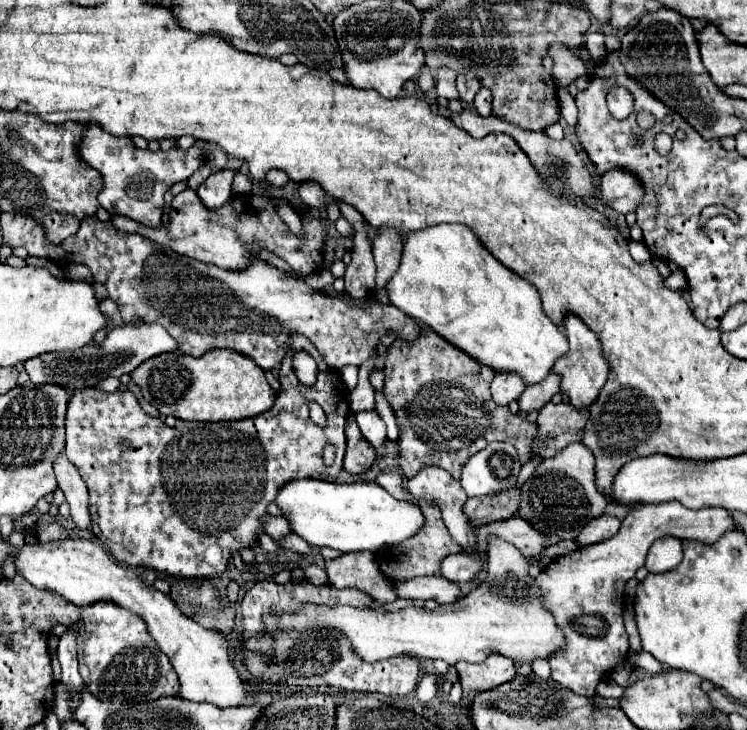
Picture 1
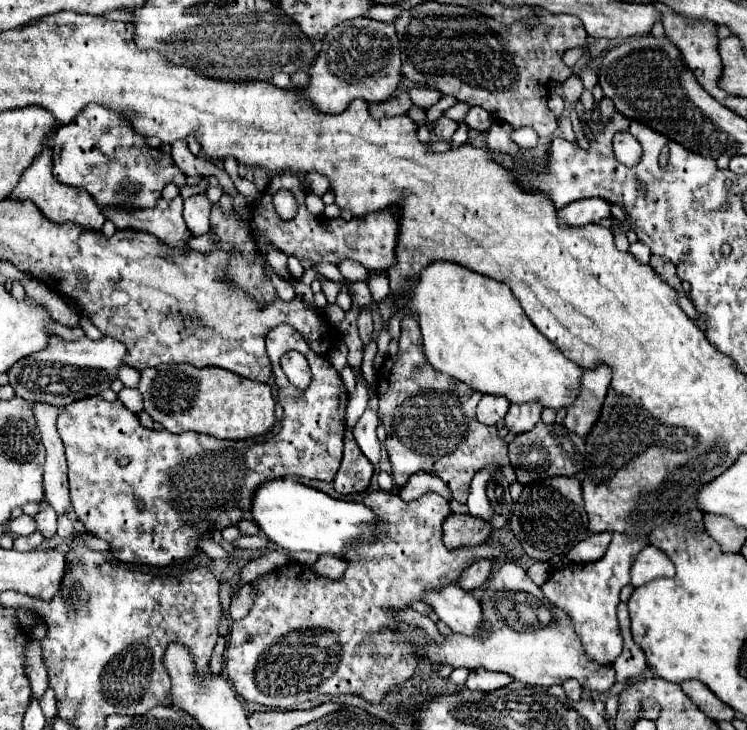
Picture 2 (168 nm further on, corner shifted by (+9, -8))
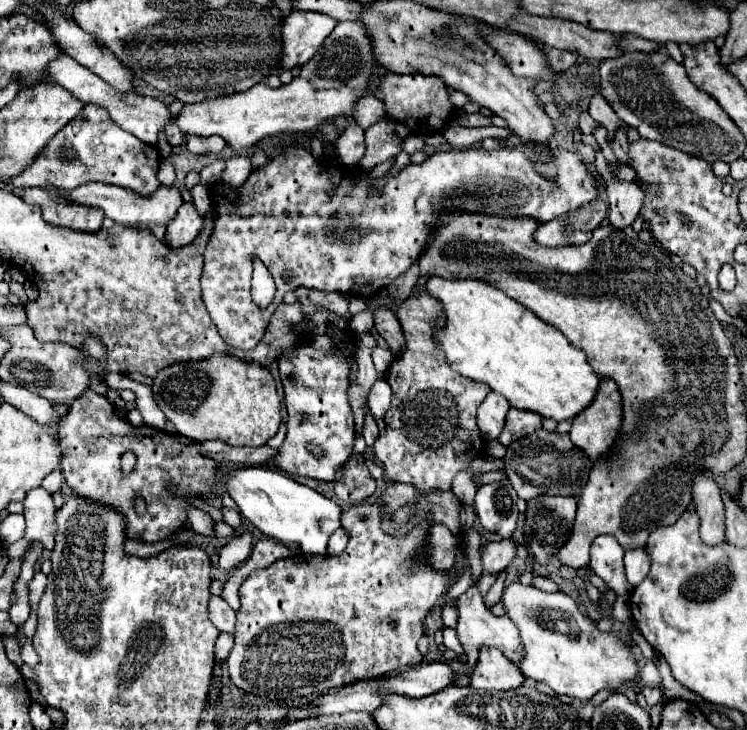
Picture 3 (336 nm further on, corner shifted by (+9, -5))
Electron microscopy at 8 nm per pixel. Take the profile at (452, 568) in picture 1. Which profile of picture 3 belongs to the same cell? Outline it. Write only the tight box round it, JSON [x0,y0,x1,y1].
[482,538,516,572]

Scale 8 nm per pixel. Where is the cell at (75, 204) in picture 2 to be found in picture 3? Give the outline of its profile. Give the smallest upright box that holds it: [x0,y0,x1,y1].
[24,188,104,232]

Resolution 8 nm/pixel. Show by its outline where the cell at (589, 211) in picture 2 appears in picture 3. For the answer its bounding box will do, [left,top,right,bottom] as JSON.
[534,200,606,248]

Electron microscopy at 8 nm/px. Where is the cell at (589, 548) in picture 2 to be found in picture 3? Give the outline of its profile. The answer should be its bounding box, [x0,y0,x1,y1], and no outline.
[590,536,632,596]

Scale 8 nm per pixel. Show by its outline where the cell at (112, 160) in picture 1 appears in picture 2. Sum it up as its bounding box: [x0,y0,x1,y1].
[52,105,186,209]

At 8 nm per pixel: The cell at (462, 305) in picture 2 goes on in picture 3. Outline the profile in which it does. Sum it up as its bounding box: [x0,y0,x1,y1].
[426,278,600,422]

